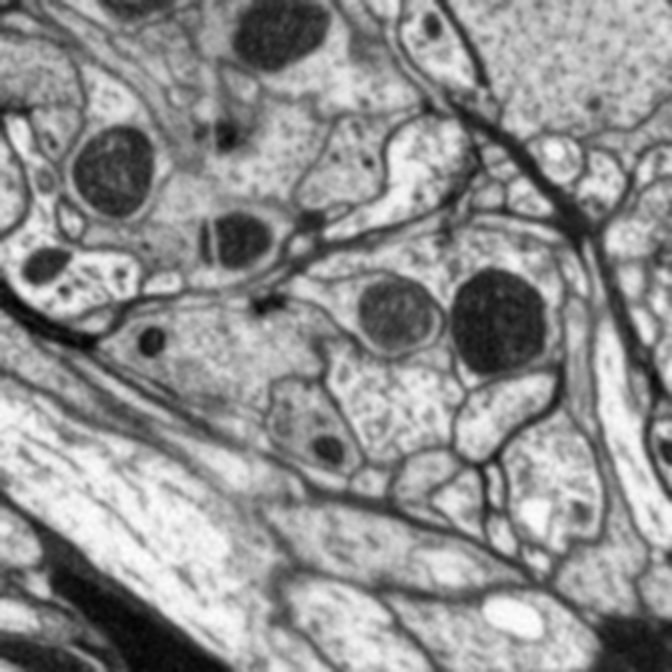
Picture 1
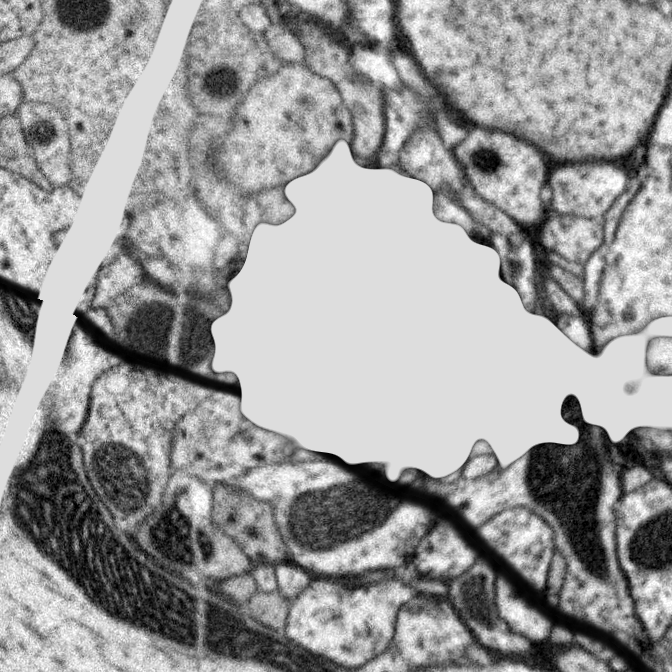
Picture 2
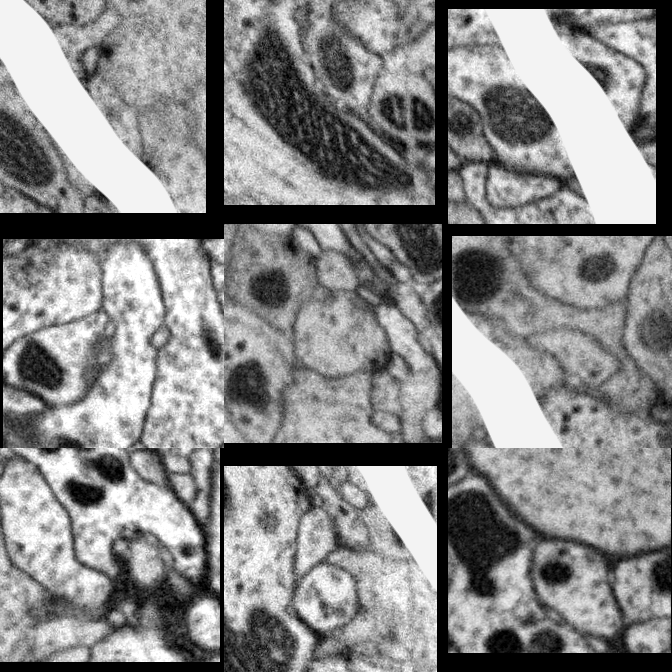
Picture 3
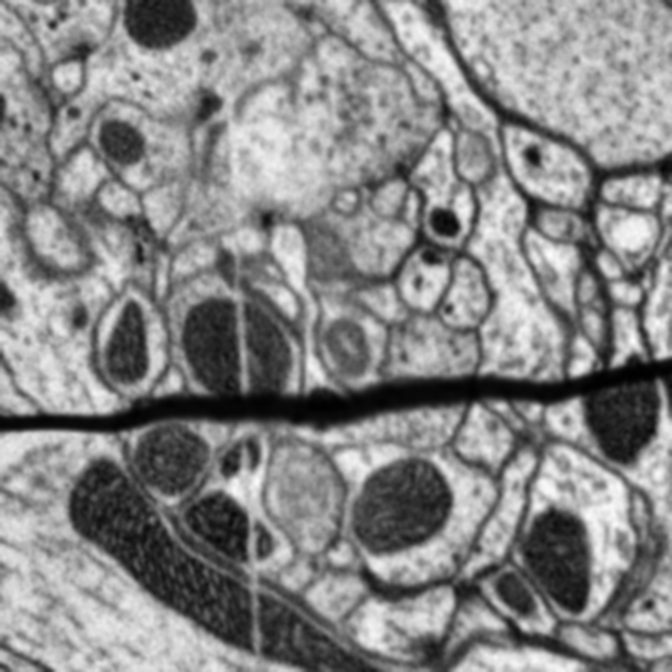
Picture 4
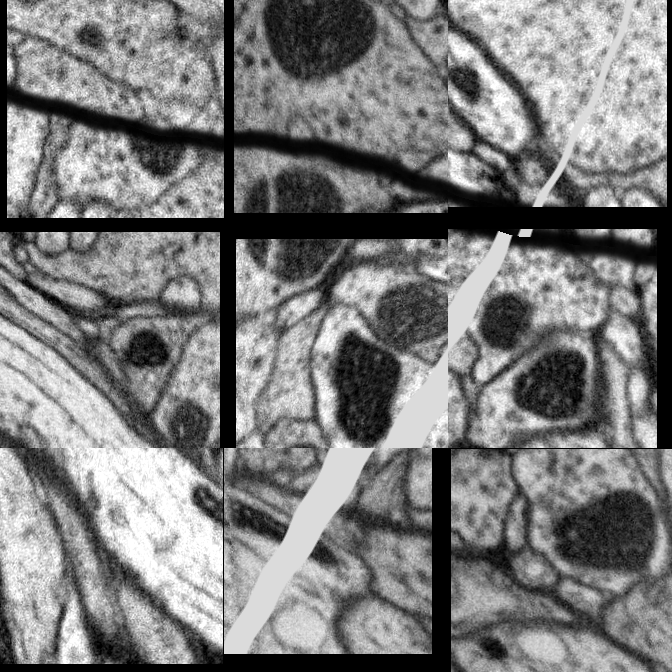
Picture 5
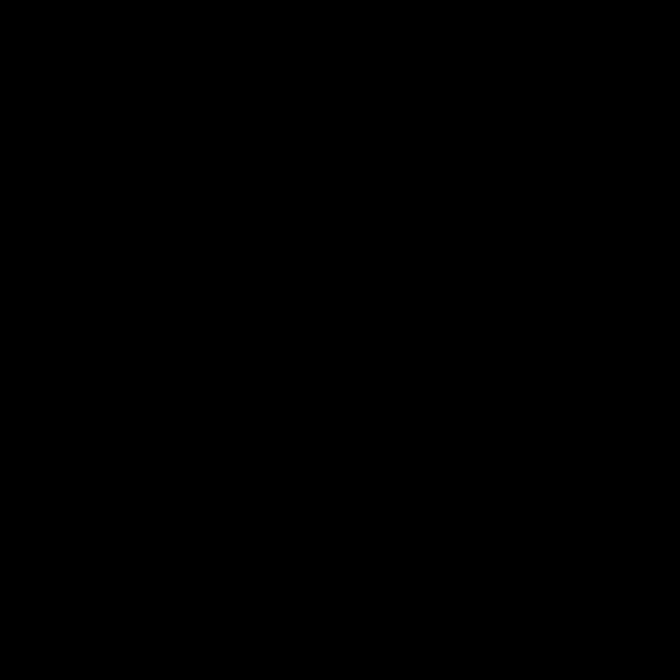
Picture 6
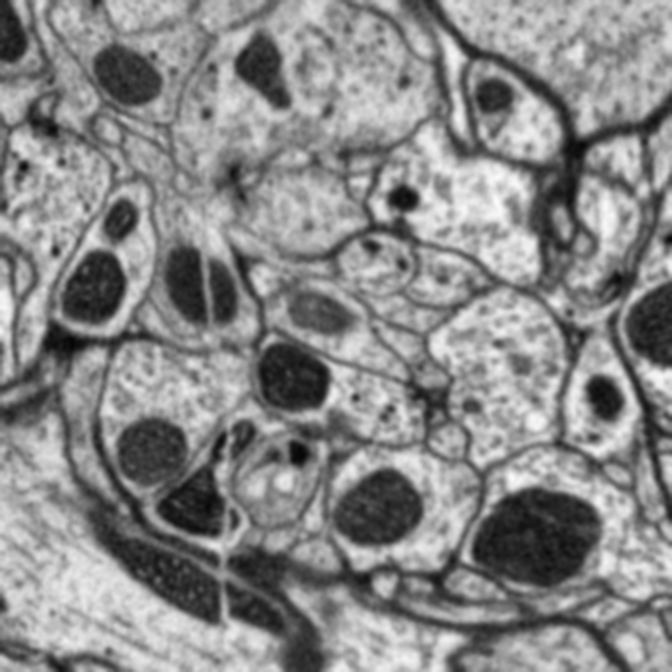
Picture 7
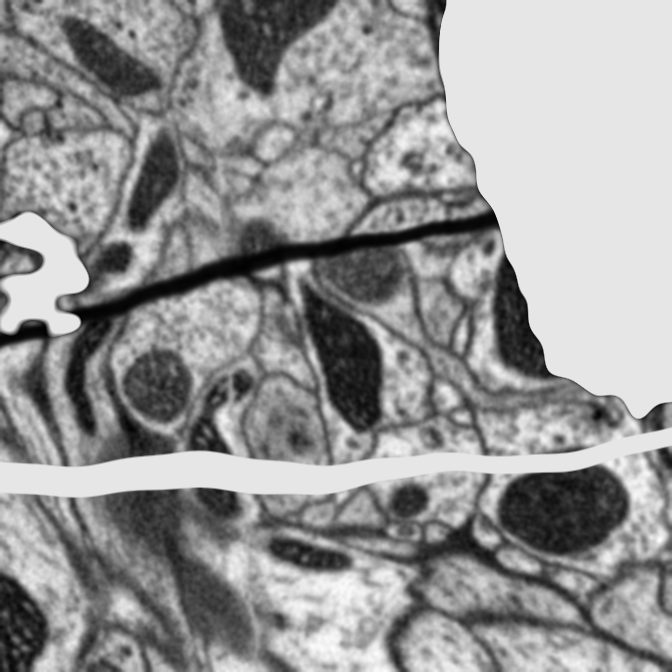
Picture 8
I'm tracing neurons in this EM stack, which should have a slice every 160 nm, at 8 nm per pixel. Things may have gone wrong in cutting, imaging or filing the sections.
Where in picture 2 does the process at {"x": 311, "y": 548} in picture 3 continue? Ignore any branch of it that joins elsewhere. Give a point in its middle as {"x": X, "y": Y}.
{"x": 124, "y": 272}

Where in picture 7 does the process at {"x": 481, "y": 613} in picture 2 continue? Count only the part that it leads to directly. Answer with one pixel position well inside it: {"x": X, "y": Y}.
{"x": 462, "y": 581}

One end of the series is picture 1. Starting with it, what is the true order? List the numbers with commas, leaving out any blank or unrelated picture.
1, 5, 8, 7, 4, 2, 3

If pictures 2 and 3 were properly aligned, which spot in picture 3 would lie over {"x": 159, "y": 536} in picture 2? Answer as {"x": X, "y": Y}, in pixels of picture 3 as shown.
{"x": 372, "y": 99}

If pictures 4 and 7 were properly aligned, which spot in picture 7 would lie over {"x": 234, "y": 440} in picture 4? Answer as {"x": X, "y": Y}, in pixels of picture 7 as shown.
{"x": 218, "y": 445}

